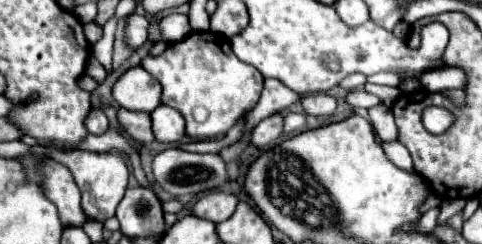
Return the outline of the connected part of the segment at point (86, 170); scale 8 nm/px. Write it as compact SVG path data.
M38 145L30 147L36 156L54 157L56 161L60 161L62 165L66 165L70 169L70 173L76 179L76 185L80 187L82 193L82 209L86 213L88 219L98 219L104 221L108 217L114 215L116 205L120 203L120 199L124 197L124 191L128 187L128 177L130 177L130 169L126 165L126 159L122 153L94 153L94 151L84 151L84 149L74 149L74 151L52 151L51 149L39 147Z

